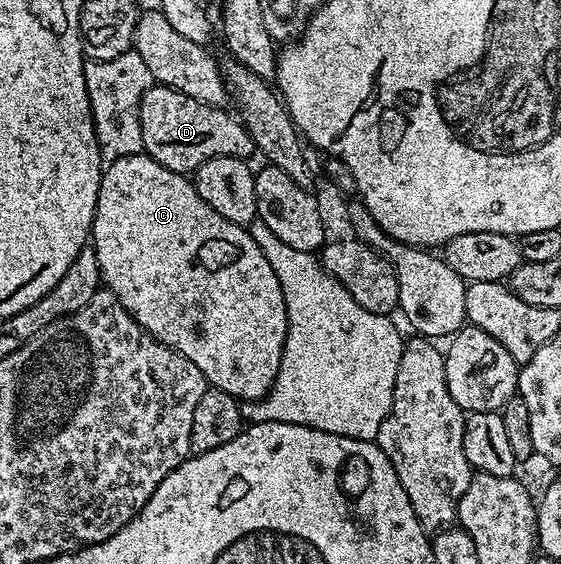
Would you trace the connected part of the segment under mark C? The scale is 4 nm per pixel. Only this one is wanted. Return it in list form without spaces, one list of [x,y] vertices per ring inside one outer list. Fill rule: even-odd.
[[[146,153],[129,155],[108,164],[103,170],[103,178],[99,184],[95,218],[91,224],[90,244],[93,246],[99,264],[99,275],[102,284],[119,297],[119,302],[133,315],[133,319],[149,335],[153,335],[161,343],[165,343],[173,351],[185,355],[193,367],[197,367],[205,375],[208,386],[225,391],[230,397],[240,402],[260,401],[267,395],[277,379],[277,371],[281,363],[281,355],[287,338],[287,304],[281,291],[281,283],[277,275],[273,275],[273,267],[269,267],[269,259],[261,255],[261,247],[251,238],[250,232],[237,223],[229,223],[225,215],[217,215],[201,195],[197,195],[194,180],[182,173],[169,171],[169,167],[161,167]]]

